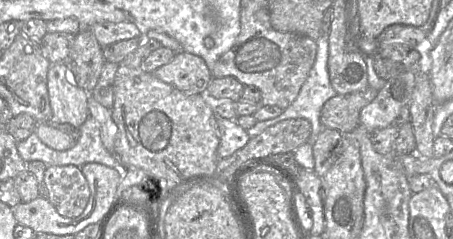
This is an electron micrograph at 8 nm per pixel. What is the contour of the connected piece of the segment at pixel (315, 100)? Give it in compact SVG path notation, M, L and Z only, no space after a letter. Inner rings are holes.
M322 34L316 40L316 43L317 55L315 62L296 99L279 116L257 121L253 127L247 130L251 138L280 121L304 118L311 123L311 135L307 143L314 144L318 134L324 128L321 123L322 108L331 97L337 94L331 84L328 71L329 35Z

